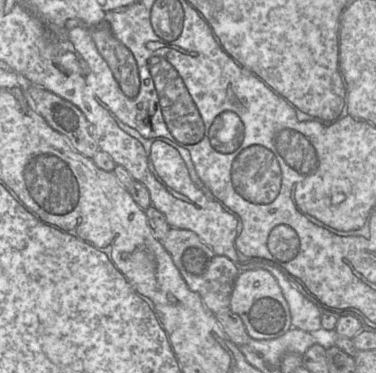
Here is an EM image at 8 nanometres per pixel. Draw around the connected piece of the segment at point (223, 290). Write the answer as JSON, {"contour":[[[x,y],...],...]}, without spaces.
{"contour":[[[170,228],[166,237],[159,240],[169,253],[175,267],[188,288],[200,296],[204,306],[212,314],[217,314],[230,306],[230,299],[240,267],[225,256],[213,252],[195,233],[179,228]]]}

